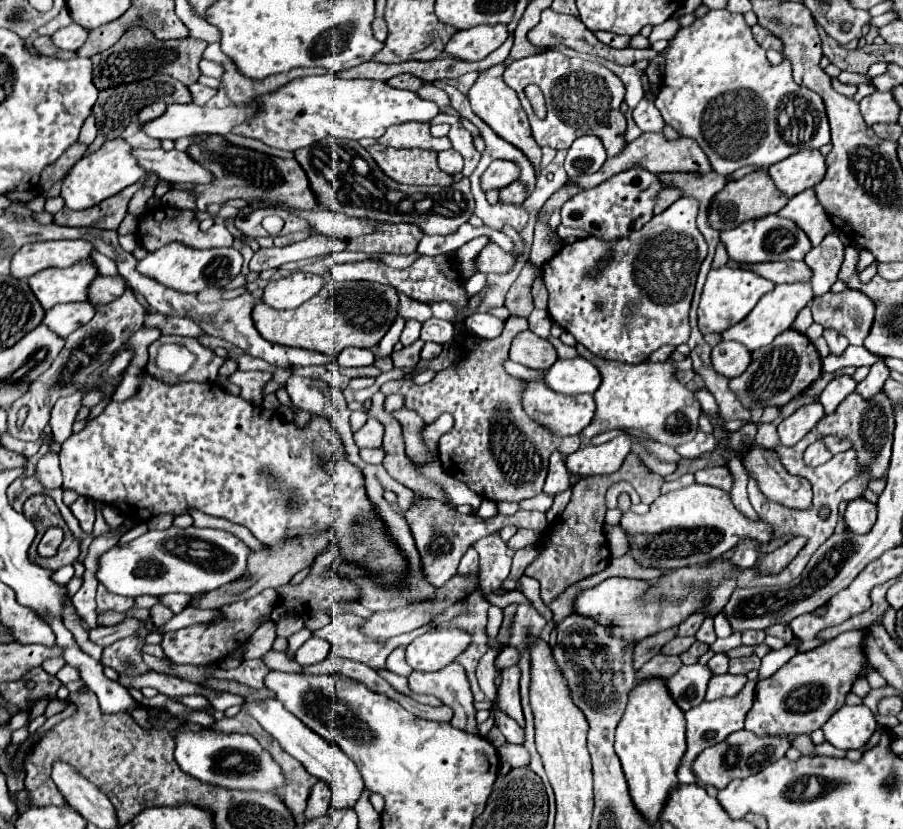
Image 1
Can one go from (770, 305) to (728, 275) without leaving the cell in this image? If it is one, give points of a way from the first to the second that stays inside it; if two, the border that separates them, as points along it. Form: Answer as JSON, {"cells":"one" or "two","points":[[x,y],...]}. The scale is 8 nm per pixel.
{"cells":"two","points":[[721,333],[741,322],[745,316],[748,316],[751,310],[759,303],[759,300],[764,295],[767,295],[767,292],[773,290],[776,285]]}

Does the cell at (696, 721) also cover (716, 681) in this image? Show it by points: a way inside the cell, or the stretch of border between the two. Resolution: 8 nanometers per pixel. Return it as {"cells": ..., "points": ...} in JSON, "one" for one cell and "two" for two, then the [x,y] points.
{"cells":"two","points":[[705,701],[715,701],[719,698],[736,696],[743,689],[743,686],[745,686],[745,684],[748,681]]}

